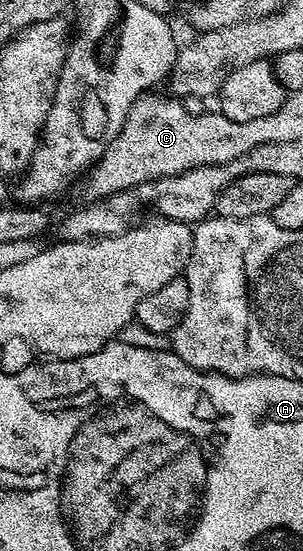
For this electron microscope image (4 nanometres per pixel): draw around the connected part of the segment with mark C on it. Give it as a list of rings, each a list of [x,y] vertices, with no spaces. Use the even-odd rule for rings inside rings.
[[[159,92],[145,93],[132,104],[121,132],[92,167],[91,176],[95,181],[103,182],[103,194],[121,192],[137,184],[202,167],[197,157],[196,111],[186,110],[175,98],[155,93]]]

